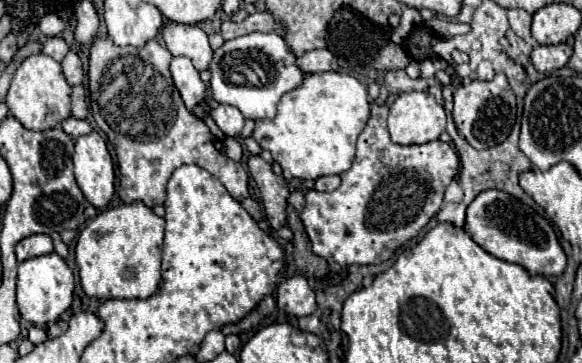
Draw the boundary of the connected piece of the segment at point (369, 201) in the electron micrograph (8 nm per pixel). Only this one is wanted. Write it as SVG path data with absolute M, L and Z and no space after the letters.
M374 104L370 108L370 120L366 128L362 130L362 134L358 136L356 158L352 162L352 168L340 174L342 184L334 192L326 194L326 192L308 190L304 194L306 204L300 212L302 224L310 238L312 252L326 258L328 262L338 264L338 238L340 236L352 236L350 246L344 248L352 254L352 264L378 264L378 262L388 260L398 246L418 236L418 232L430 222L430 218L436 216L436 212L442 206L444 190L458 172L458 154L448 144L434 140L420 146L398 146L388 136L386 118L388 118L386 106Z

